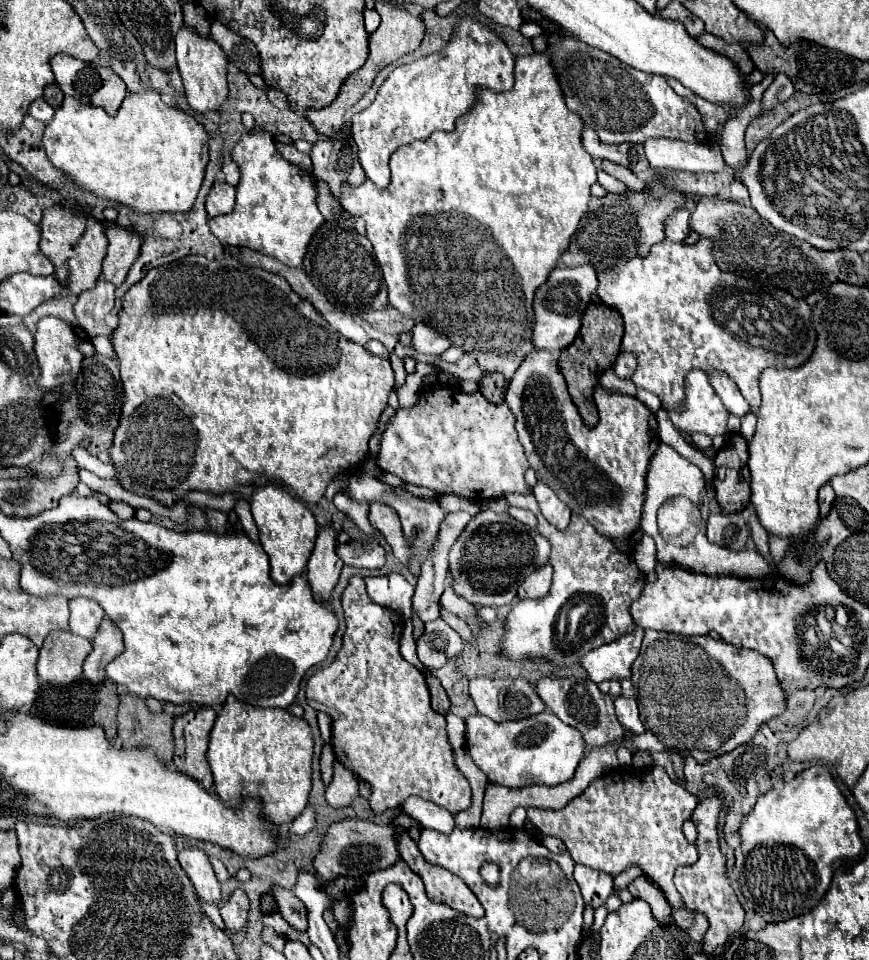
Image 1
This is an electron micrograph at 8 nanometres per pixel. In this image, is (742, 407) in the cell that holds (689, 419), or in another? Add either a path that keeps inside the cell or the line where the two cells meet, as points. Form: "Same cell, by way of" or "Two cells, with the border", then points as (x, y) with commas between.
Two cells, with the border (707, 373), (714, 392), (720, 397), (722, 404), (724, 404), (729, 413)

